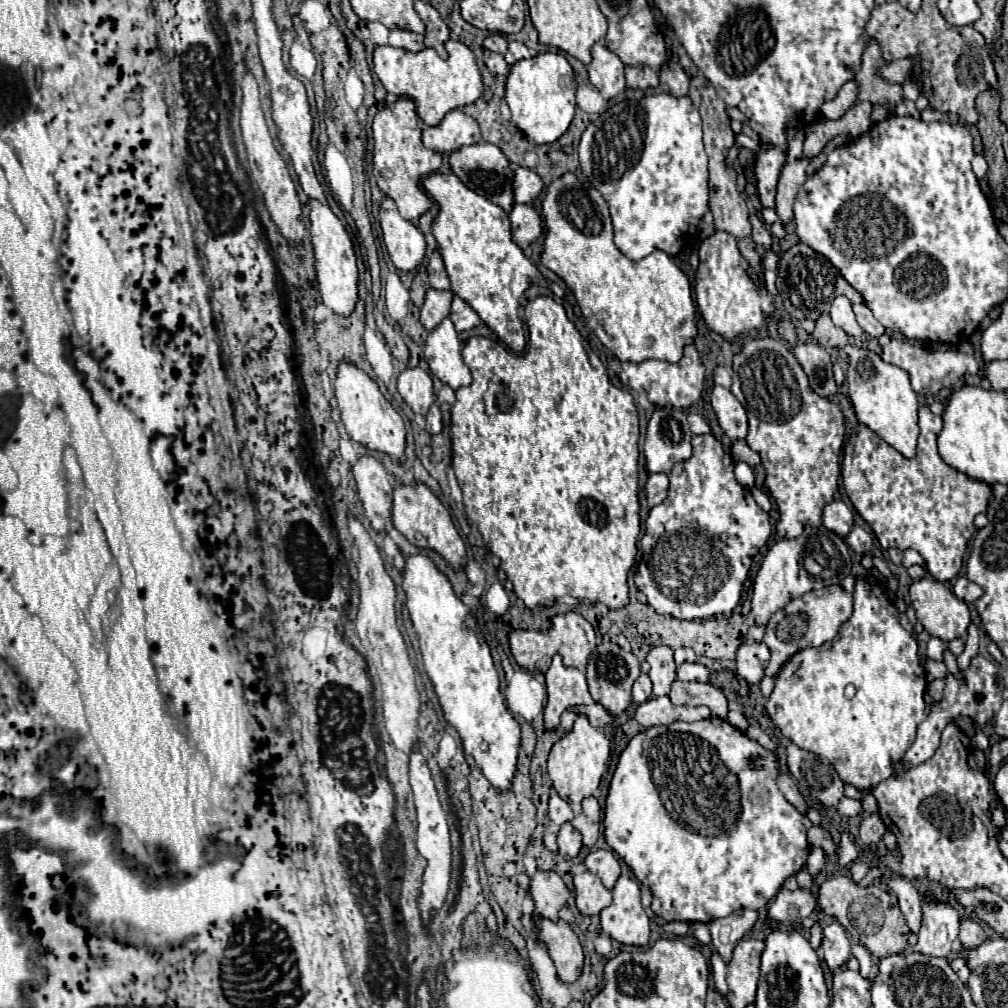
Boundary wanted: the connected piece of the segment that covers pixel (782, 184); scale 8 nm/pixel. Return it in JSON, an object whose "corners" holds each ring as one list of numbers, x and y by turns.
{"corners":[[842,137,832,139,828,143,828,147,820,155,816,155,812,159,800,157,796,161,786,161,784,163,782,173,780,173,780,179,778,179,778,195,776,195,776,207,774,207,776,213,780,215,780,221,782,223,788,223,794,217,792,207,794,207,794,199,796,199,798,187,808,179,808,175,812,175,824,163,826,153,830,149,842,145,842,143,846,143,846,141,842,141]]}

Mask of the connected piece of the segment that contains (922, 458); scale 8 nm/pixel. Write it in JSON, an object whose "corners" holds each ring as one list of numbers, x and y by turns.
{"corners":[[922,405,918,410,918,424,920,433,918,437,918,453,914,459,904,459,896,449,892,449,886,441,882,441,874,431,870,431,866,425,858,425,854,429,854,435,850,437,844,459,842,459,842,477,844,477,844,489,856,507,856,511,862,515,862,519,872,527,874,535,878,537,880,545,884,549,896,547,896,549,916,549,930,571,930,575,936,581,950,581,958,575,962,569,962,559,968,547,970,537,976,533,974,517,978,513,986,513,988,501,992,497,992,489,988,483,970,479,968,475,960,473,958,469,946,465,936,449,936,437,942,429,942,417,934,415,928,405]]}

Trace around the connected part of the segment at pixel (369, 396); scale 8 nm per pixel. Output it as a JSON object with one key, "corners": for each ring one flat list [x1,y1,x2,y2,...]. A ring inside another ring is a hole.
{"corners":[[340,363,336,381,336,401,342,411,342,423,346,427,346,433,360,445,368,447,370,451,380,451,390,455,400,465,406,461,404,449,406,449,406,427,404,419,394,411,394,407,384,399,378,385,358,367,352,363]]}

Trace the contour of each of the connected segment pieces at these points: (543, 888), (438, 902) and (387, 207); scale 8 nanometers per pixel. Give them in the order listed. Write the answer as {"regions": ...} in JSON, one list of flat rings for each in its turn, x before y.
{"regions":[[[536,871,530,881,530,889,538,913,546,919,558,921,560,909,566,905,570,897,570,891,566,889,562,877,554,871]],[[410,753,410,785,414,791,414,801,416,801,416,811,418,811,418,851,422,857,428,861,428,867,424,871,422,879,422,895,420,895,420,911,424,923,430,921,432,913,442,907,446,893,448,893,448,881,450,881,450,835,448,835,448,823,446,823,446,813,438,801,436,787,426,763,426,757,418,753]],[[386,197,380,205,380,227,384,245,396,269,416,269,422,263,426,251,424,235,416,225,412,225,398,213,398,207,390,197]]]}

